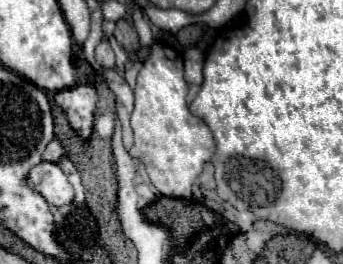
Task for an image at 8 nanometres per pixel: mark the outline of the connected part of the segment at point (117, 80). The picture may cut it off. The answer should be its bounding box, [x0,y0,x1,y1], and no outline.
[102,69,134,121]

